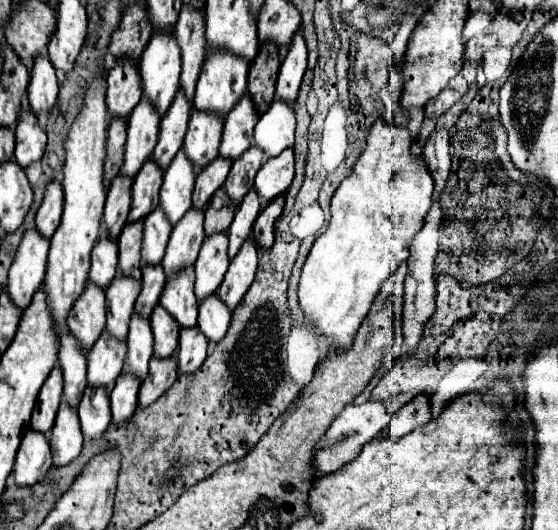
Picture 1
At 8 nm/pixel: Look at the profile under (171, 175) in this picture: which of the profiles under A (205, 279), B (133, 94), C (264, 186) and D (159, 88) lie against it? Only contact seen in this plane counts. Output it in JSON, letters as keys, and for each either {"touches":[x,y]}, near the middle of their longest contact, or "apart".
{"A":"apart","B":"apart","C":"apart","D":"apart"}

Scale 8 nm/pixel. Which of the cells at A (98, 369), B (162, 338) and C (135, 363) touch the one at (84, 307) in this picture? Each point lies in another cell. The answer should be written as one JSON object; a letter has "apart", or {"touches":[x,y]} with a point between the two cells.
{"A":{"touches":[96,340]},"B":"apart","C":"apart"}

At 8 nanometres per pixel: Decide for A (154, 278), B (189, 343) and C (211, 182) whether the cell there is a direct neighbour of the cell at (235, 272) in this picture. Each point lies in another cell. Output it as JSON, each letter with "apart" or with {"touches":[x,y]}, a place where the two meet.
{"A":"apart","B":"apart","C":"apart"}

